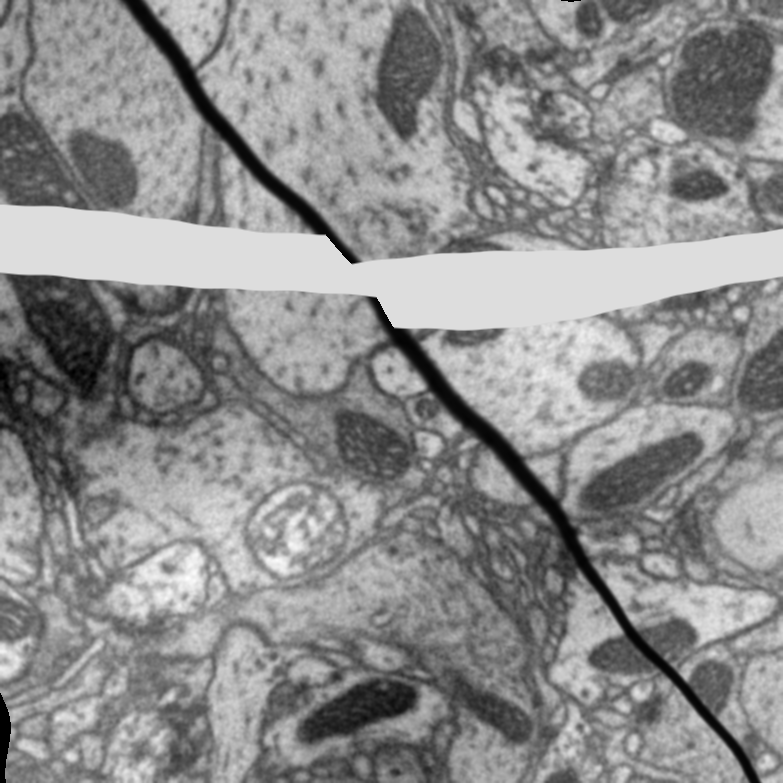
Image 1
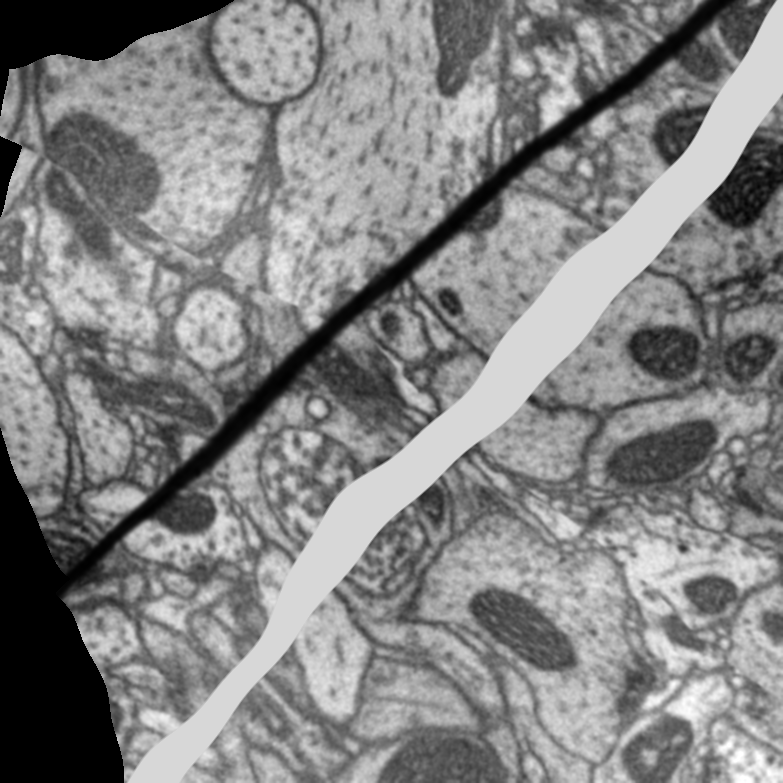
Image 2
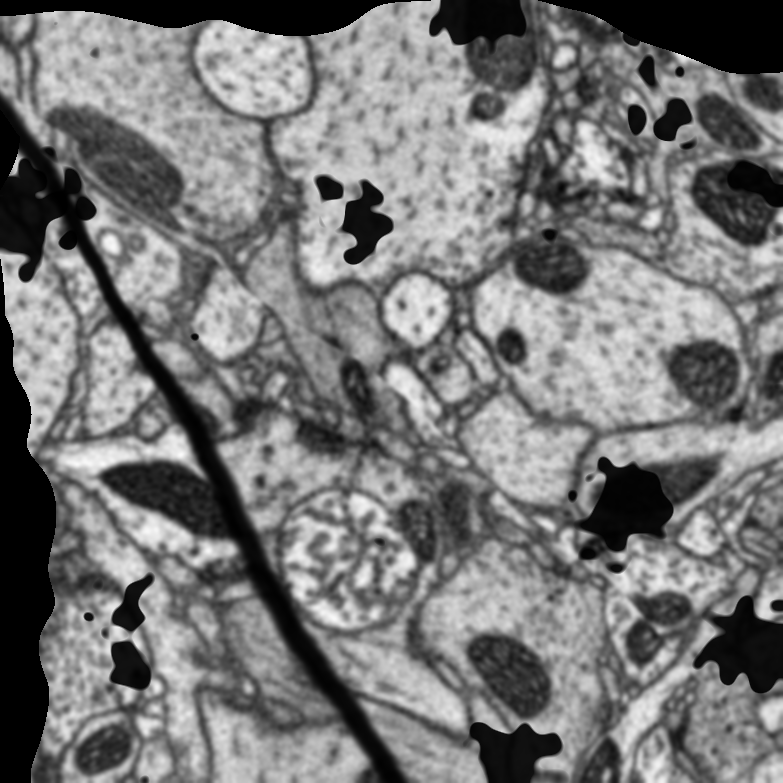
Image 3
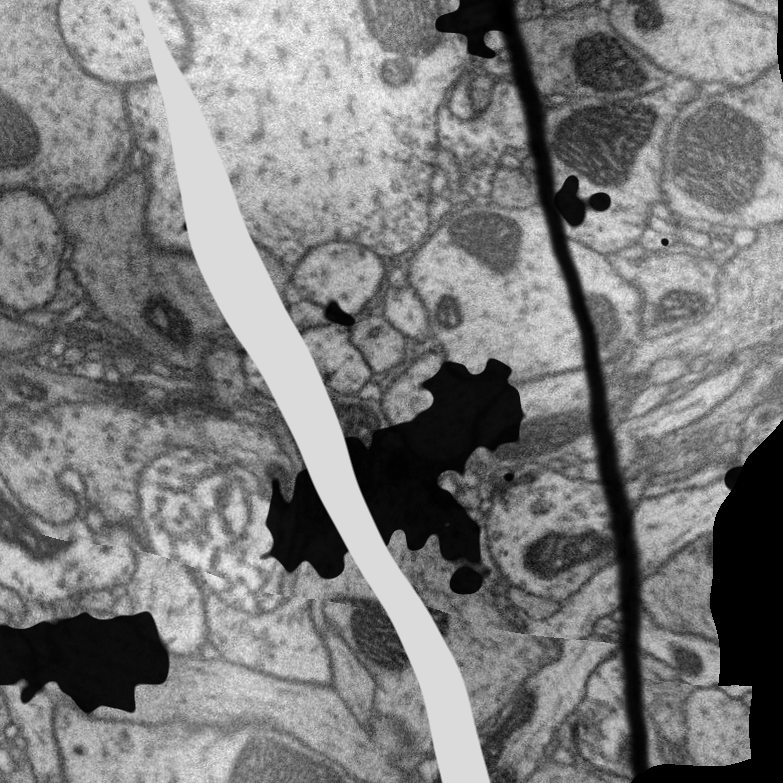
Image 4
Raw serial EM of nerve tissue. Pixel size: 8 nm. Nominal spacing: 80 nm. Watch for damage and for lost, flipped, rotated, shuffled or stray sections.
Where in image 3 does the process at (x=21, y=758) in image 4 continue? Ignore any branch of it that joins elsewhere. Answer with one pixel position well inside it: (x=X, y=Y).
(x=157, y=762)

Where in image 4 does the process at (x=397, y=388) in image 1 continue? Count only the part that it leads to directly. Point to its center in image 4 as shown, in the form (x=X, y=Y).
(x=341, y=276)

